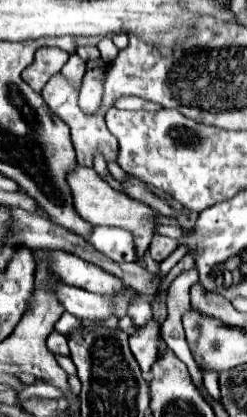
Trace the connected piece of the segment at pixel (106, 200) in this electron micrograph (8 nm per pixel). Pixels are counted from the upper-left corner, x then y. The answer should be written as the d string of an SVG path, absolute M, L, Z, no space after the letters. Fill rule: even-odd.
M76 165L76 169L72 169L72 173L68 173L68 185L70 185L70 193L72 193L74 211L80 213L80 217L84 221L88 221L90 225L108 225L108 227L120 227L120 229L130 231L134 237L134 243L136 243L136 257L138 257L138 261L142 261L144 253L148 251L148 245L152 241L154 227L158 225L154 219L158 213L148 209L148 205L144 205L124 193L114 191L106 181L102 181L98 177L98 173L94 169L88 169L82 165Z

